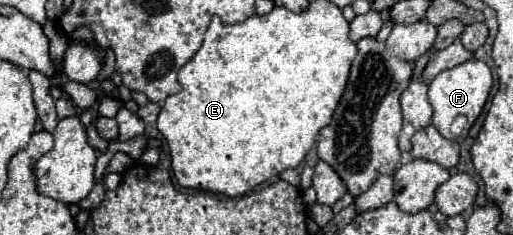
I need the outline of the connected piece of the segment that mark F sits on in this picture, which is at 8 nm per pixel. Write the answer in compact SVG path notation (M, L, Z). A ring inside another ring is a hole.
M468 60L456 68L448 68L440 72L430 82L430 88L428 88L428 100L434 108L432 124L436 126L436 130L449 140L459 141L464 138L476 118L480 116L488 100L490 88L492 88L492 70L480 60Z

